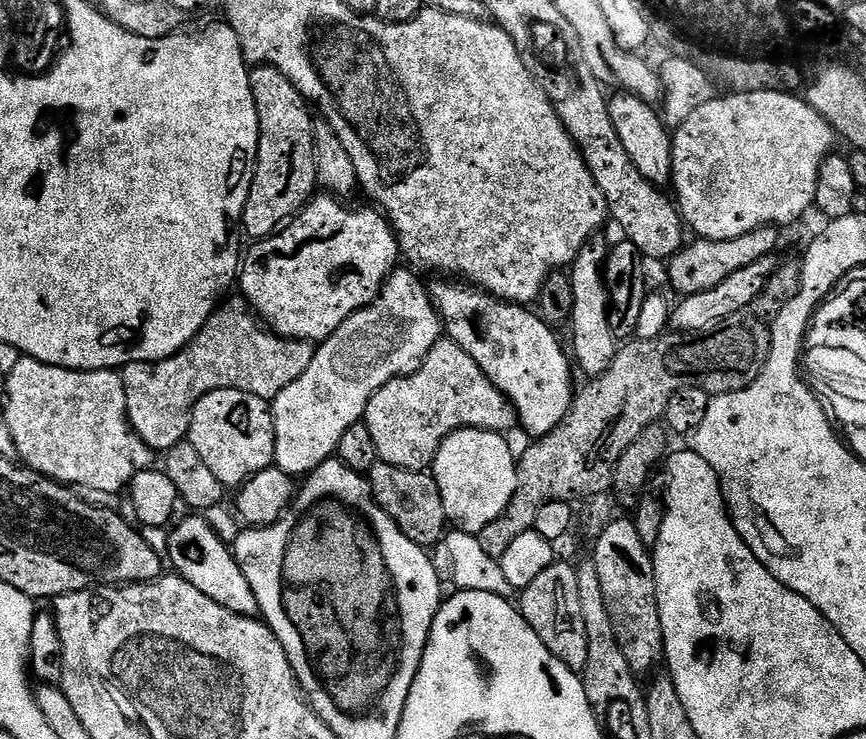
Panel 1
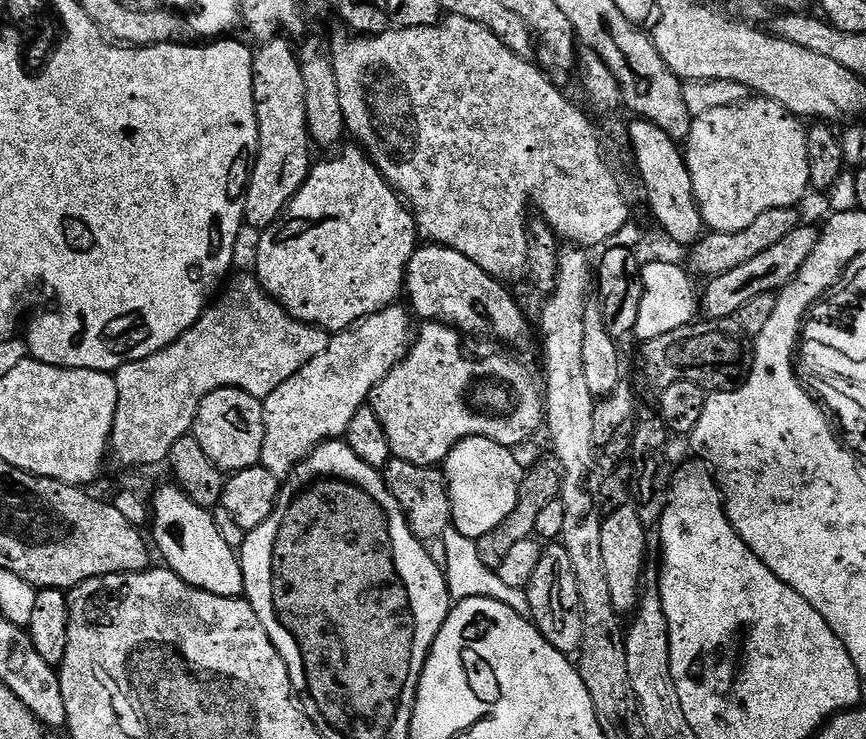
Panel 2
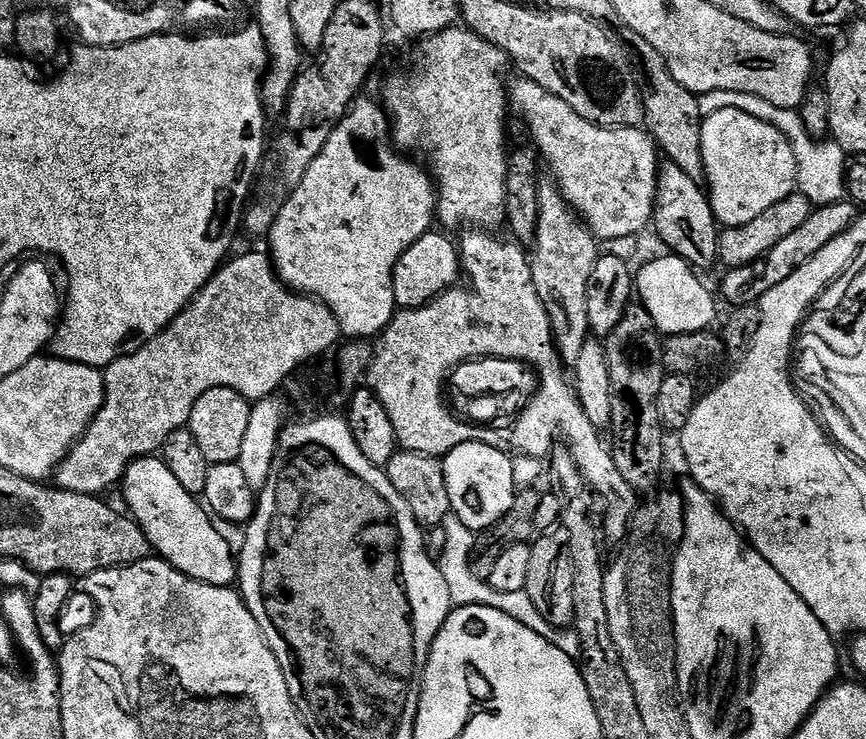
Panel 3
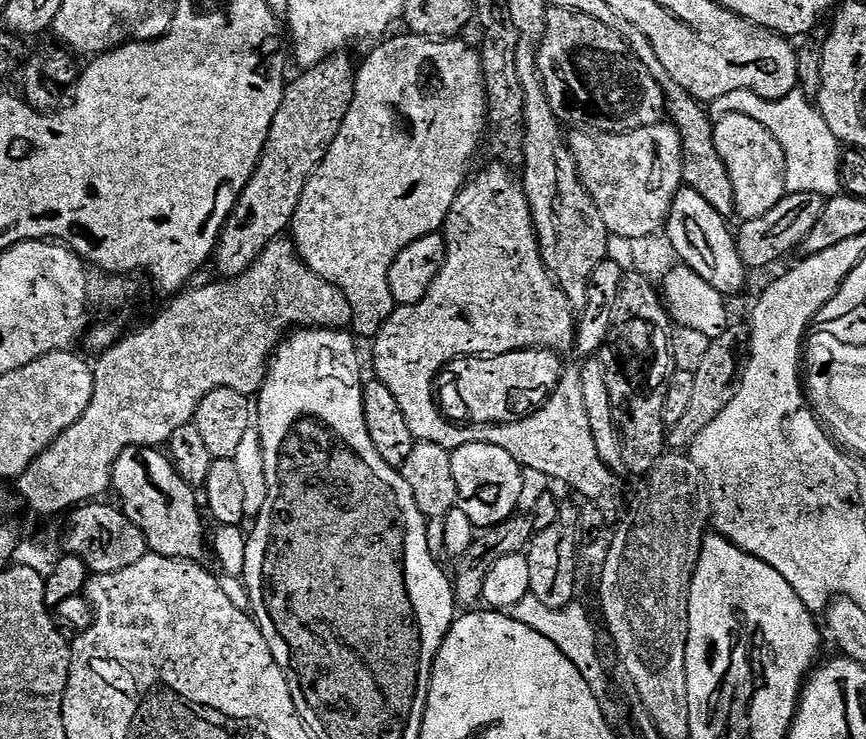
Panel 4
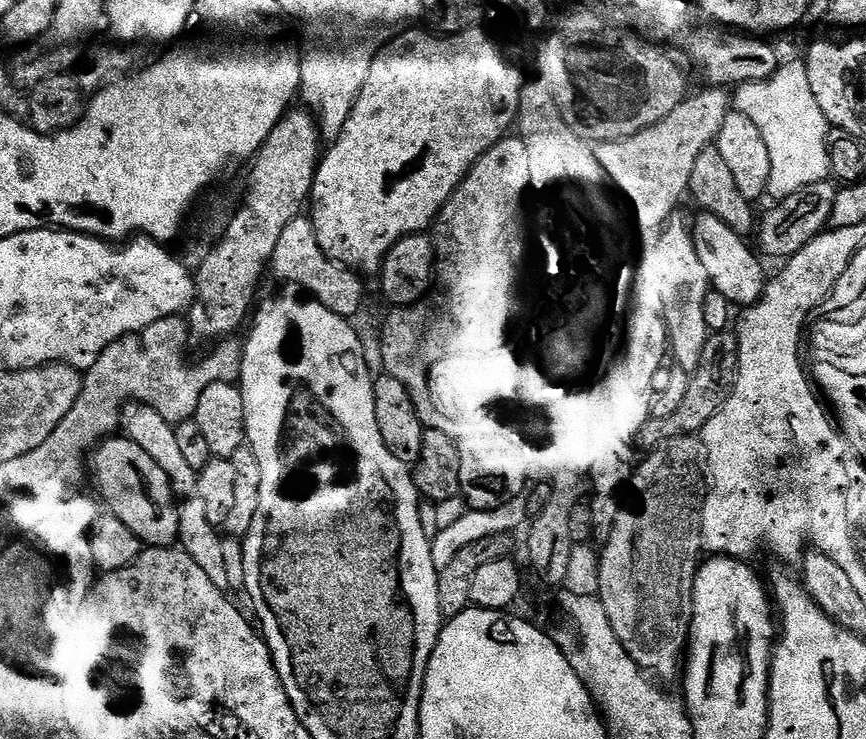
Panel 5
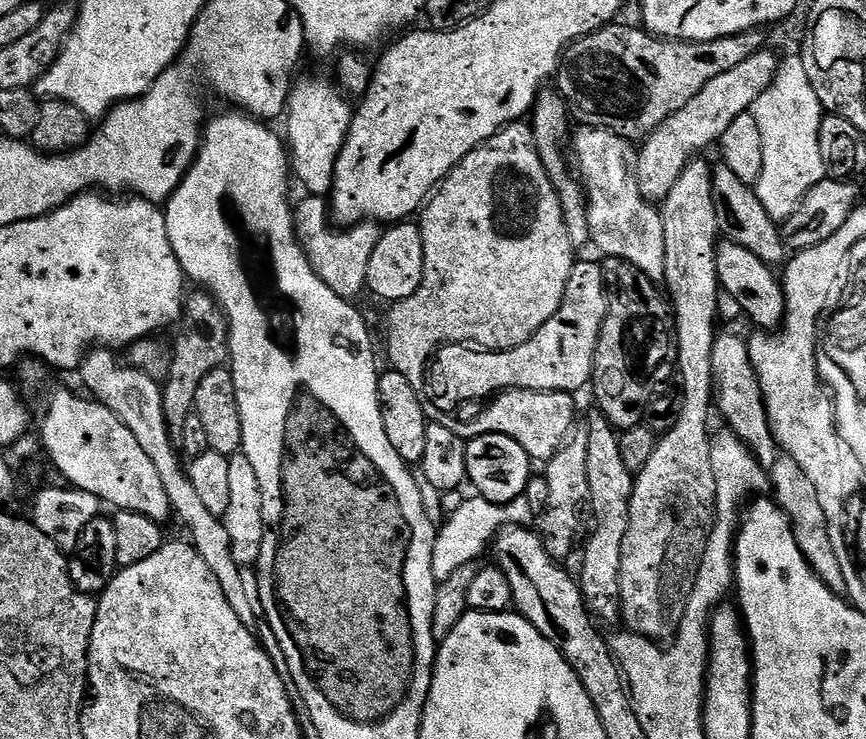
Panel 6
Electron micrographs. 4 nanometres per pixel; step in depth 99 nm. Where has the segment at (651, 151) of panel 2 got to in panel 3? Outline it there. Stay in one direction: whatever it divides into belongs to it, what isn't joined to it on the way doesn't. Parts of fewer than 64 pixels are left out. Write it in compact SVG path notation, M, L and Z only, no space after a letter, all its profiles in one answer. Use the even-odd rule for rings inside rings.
M671 162L665 163L660 169L652 226L668 247L669 253L681 256L694 269L717 267L721 229L712 212L707 191L702 187L701 181L690 178L690 174L678 170L678 166Z

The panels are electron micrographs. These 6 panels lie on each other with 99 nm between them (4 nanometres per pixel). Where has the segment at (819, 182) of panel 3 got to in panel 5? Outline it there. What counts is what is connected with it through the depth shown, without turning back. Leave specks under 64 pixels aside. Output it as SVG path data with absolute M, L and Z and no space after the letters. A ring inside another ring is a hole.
M803 59L792 60L789 64L781 63L770 78L739 85L735 92L735 111L746 114L746 118L750 118L754 126L758 126L762 139L766 142L766 150L770 150L770 182L767 191L769 197L776 196L772 198L781 201L806 186L829 179L830 125L826 114L822 114L822 106L818 106L818 98L814 98L814 90L810 90L810 74Z

